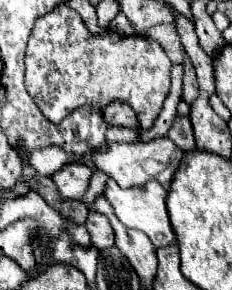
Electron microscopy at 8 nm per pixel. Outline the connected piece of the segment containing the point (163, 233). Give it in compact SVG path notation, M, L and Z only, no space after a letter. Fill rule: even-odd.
M109 180L107 188L105 188L105 196L109 198L117 218L127 228L145 232L155 248L169 246L175 242L175 232L173 232L173 226L171 226L171 220L167 214L167 206L165 206L167 190L161 184L145 184L145 188L121 188L115 180Z

